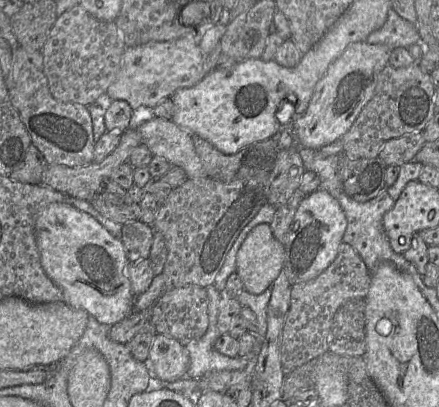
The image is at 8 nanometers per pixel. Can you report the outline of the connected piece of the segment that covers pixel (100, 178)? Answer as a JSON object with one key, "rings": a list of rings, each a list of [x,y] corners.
{"rings":[[[130,127],[121,133],[120,143],[102,162],[92,162],[86,166],[68,167],[65,165],[48,165],[41,178],[41,185],[48,186],[68,196],[91,201],[95,195],[104,190],[112,179],[114,171],[124,162],[129,162],[132,151],[142,143],[142,137],[136,127]]]}

